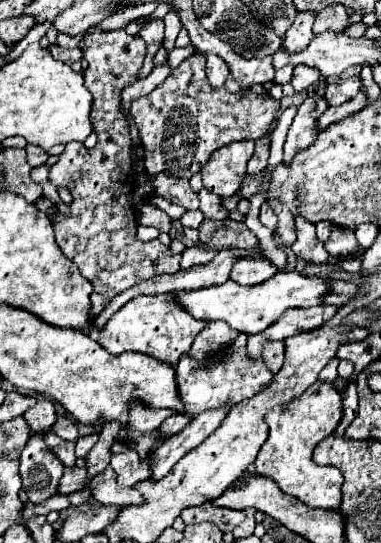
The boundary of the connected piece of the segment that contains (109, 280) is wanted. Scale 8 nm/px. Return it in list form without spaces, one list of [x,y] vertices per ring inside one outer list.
[[[95,25],[95,27],[87,29],[83,41],[79,43],[79,49],[83,51],[83,57],[89,63],[89,67],[85,69],[83,75],[85,75],[85,87],[93,95],[91,123],[95,127],[99,141],[93,149],[87,149],[83,143],[69,143],[63,151],[63,155],[59,157],[59,161],[51,167],[49,179],[53,185],[69,187],[69,191],[73,195],[71,215],[65,217],[65,215],[57,213],[57,217],[53,217],[55,237],[57,237],[57,245],[61,247],[63,255],[67,255],[79,267],[81,275],[87,281],[91,281],[91,285],[93,285],[93,295],[91,295],[93,309],[91,311],[93,311],[93,315],[99,315],[105,309],[105,305],[121,291],[125,291],[145,279],[151,279],[155,275],[177,273],[181,255],[171,253],[171,249],[167,245],[163,245],[159,239],[149,241],[149,243],[139,241],[137,239],[137,219],[135,219],[135,211],[131,207],[131,193],[133,193],[131,137],[129,137],[129,123],[127,123],[125,115],[119,111],[119,101],[121,101],[123,87],[137,81],[135,79],[137,71],[141,69],[143,59],[145,59],[145,41],[139,35],[127,35],[125,29],[103,31]]]

